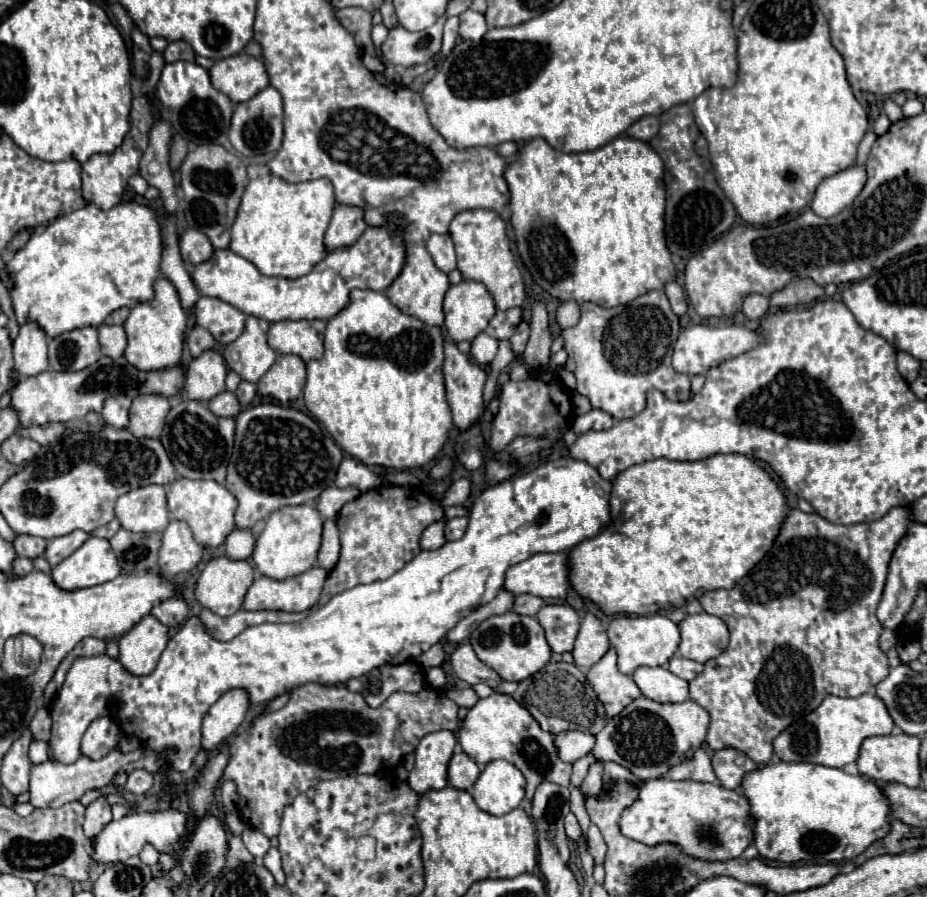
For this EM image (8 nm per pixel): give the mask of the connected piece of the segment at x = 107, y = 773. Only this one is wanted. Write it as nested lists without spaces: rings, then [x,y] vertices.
[[[114,749],[112,753],[108,753],[106,757],[94,761],[88,757],[80,757],[76,763],[64,765],[58,761],[44,761],[40,765],[32,767],[30,773],[30,805],[32,807],[62,807],[64,803],[76,801],[80,799],[88,789],[102,789],[106,787],[112,777],[120,771],[130,773],[136,769],[146,769],[150,773],[158,773],[160,769],[164,769],[166,763],[162,761],[162,757],[150,749],[136,749],[132,753],[120,753],[118,749]]]

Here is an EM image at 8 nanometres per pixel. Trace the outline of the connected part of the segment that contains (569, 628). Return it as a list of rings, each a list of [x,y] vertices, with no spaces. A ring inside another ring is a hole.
[[[544,605],[538,611],[538,621],[546,631],[552,651],[572,651],[580,629],[580,617],[570,605]]]

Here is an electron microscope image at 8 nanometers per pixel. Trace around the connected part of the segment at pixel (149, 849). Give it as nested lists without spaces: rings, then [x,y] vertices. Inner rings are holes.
[[[146,845],[146,849],[142,849],[140,853],[140,859],[146,861],[146,865],[150,865],[152,871],[156,871],[156,875],[162,875],[162,865],[160,865],[160,853],[152,847],[152,845]]]

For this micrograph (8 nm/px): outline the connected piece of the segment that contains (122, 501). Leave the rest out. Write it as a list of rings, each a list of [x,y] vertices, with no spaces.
[[[162,485],[138,487],[116,501],[120,525],[134,533],[162,533],[170,523],[166,491]]]

